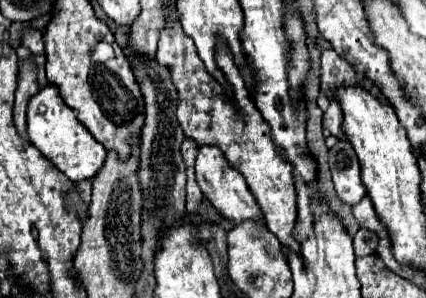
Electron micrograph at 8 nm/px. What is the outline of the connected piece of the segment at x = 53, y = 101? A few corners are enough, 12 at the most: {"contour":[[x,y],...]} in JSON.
{"contour":[[54,85],[28,105],[30,143],[72,181],[106,149]]}

